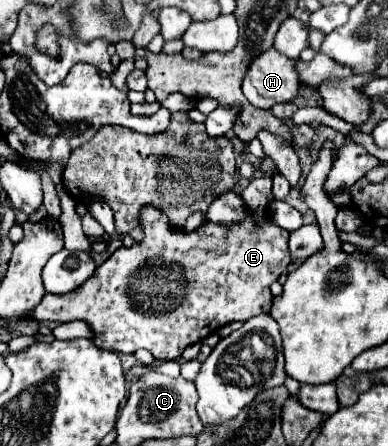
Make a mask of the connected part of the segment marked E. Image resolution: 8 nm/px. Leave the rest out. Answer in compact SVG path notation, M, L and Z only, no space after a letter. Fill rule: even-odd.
M144 209L140 215L144 229L144 241L134 247L120 247L106 263L102 263L94 275L76 291L66 295L46 293L40 305L32 311L32 319L68 323L82 319L90 323L94 331L94 343L100 349L116 353L134 353L148 349L158 361L178 359L180 353L210 333L232 321L248 321L254 315L268 313L272 305L270 285L286 271L292 257L288 253L288 231L266 219L264 225L254 223L254 215L248 213L246 221L234 227L220 227L204 223L192 233L172 229L168 219L158 209Z

